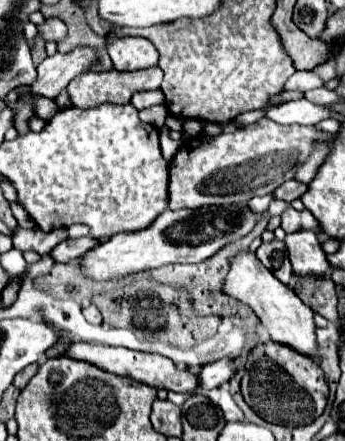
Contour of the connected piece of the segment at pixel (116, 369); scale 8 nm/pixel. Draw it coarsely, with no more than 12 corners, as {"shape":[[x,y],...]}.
{"shape":[[75,342],[65,356],[191,394],[199,374],[159,354]]}

